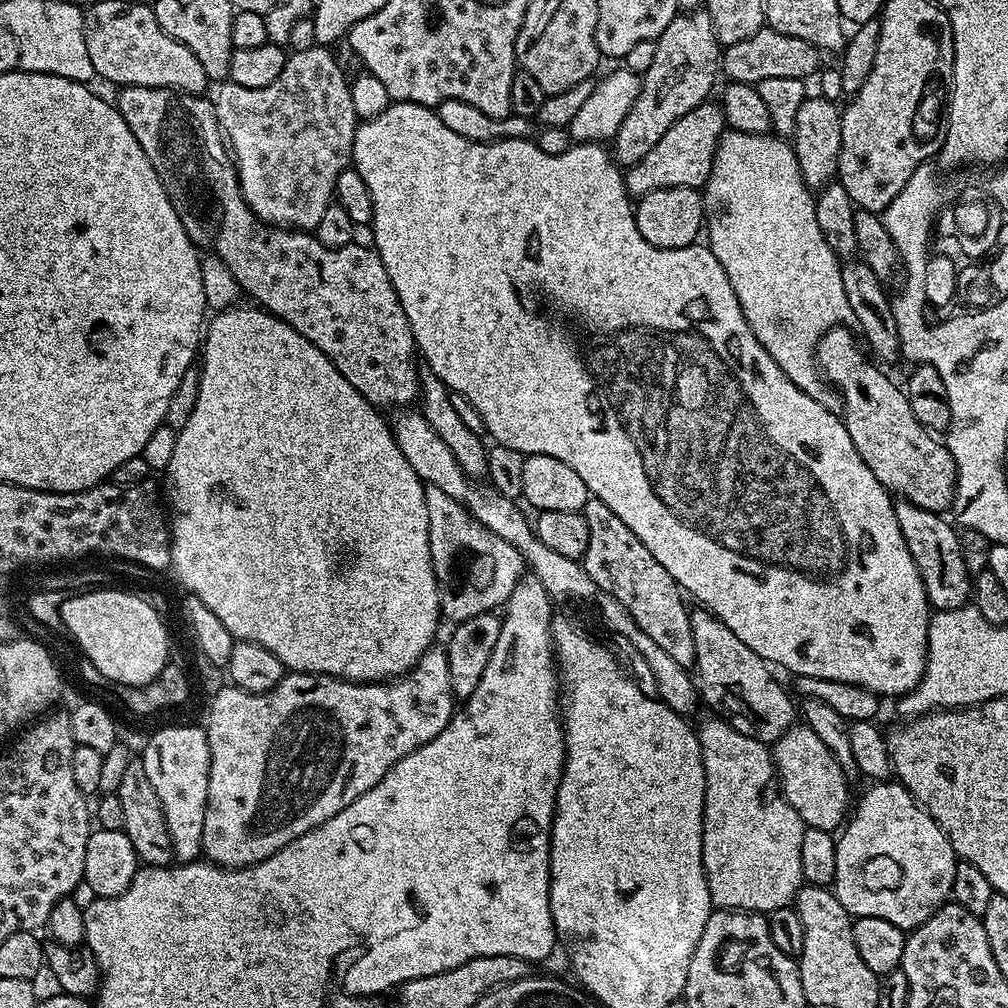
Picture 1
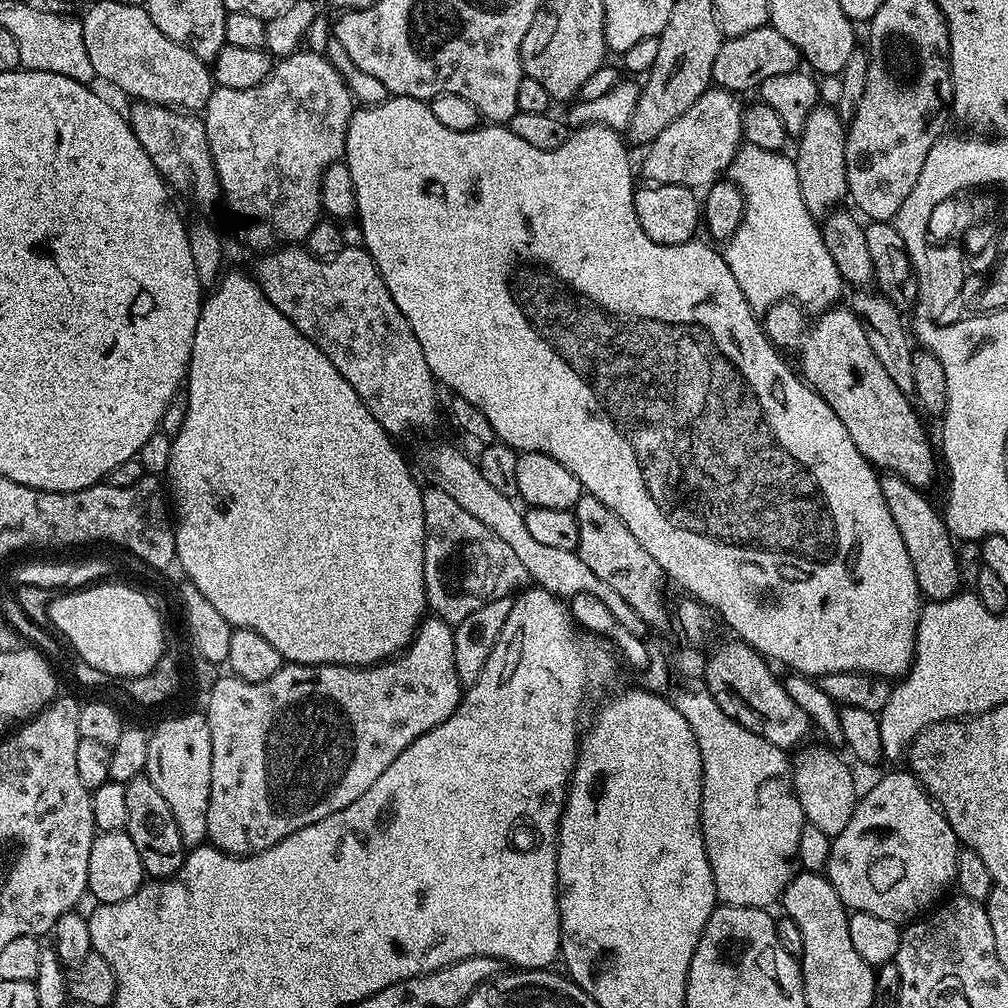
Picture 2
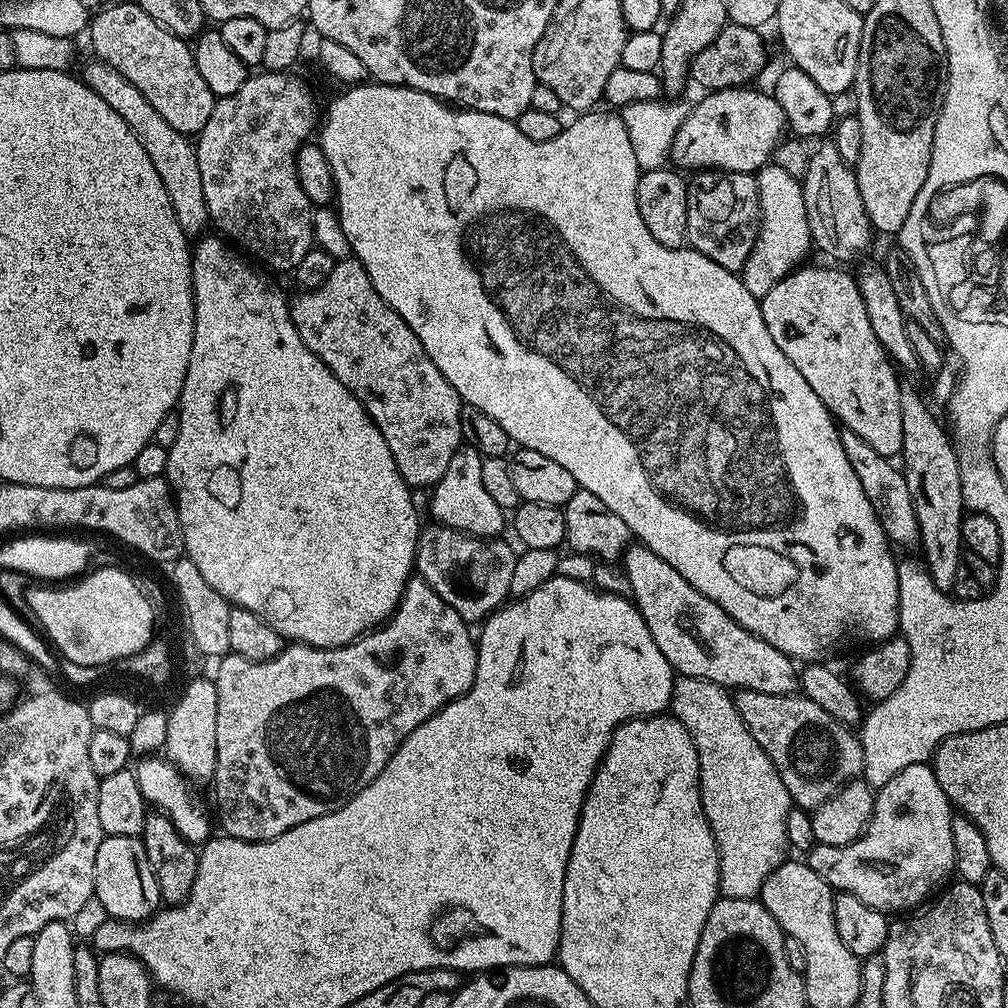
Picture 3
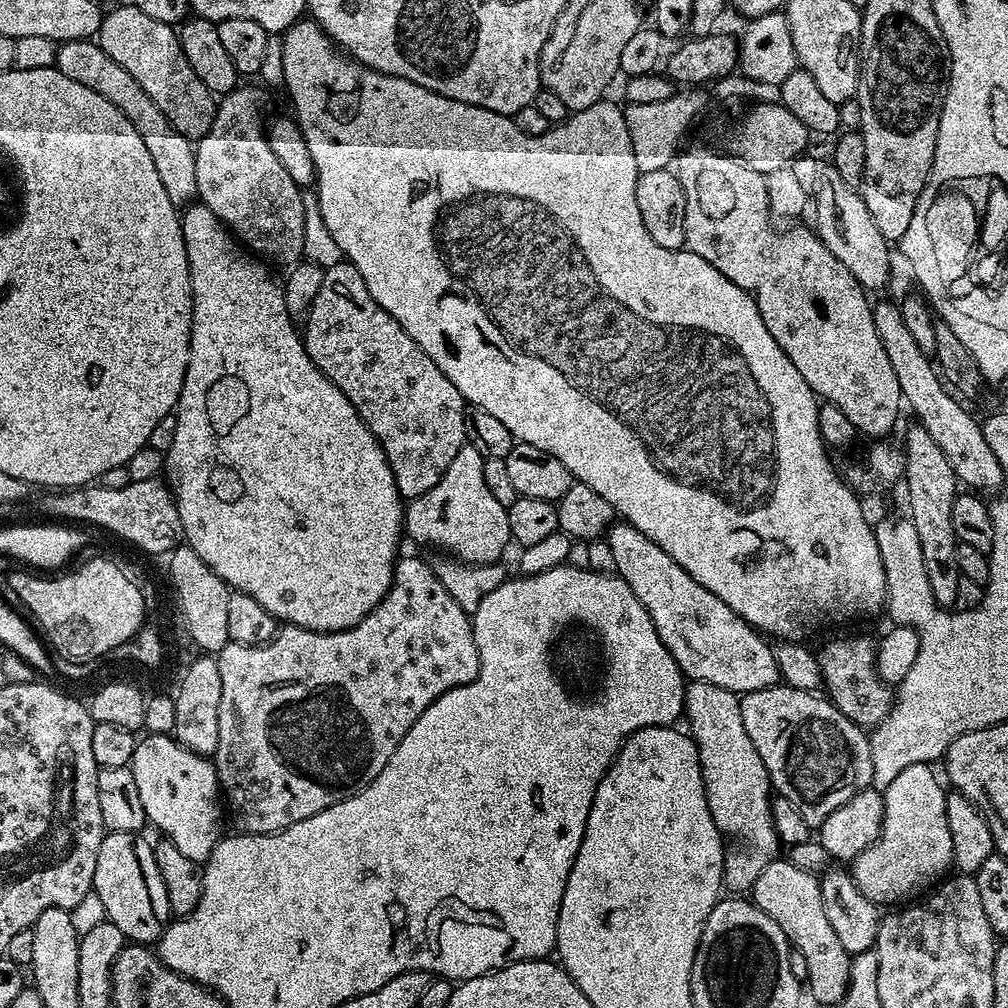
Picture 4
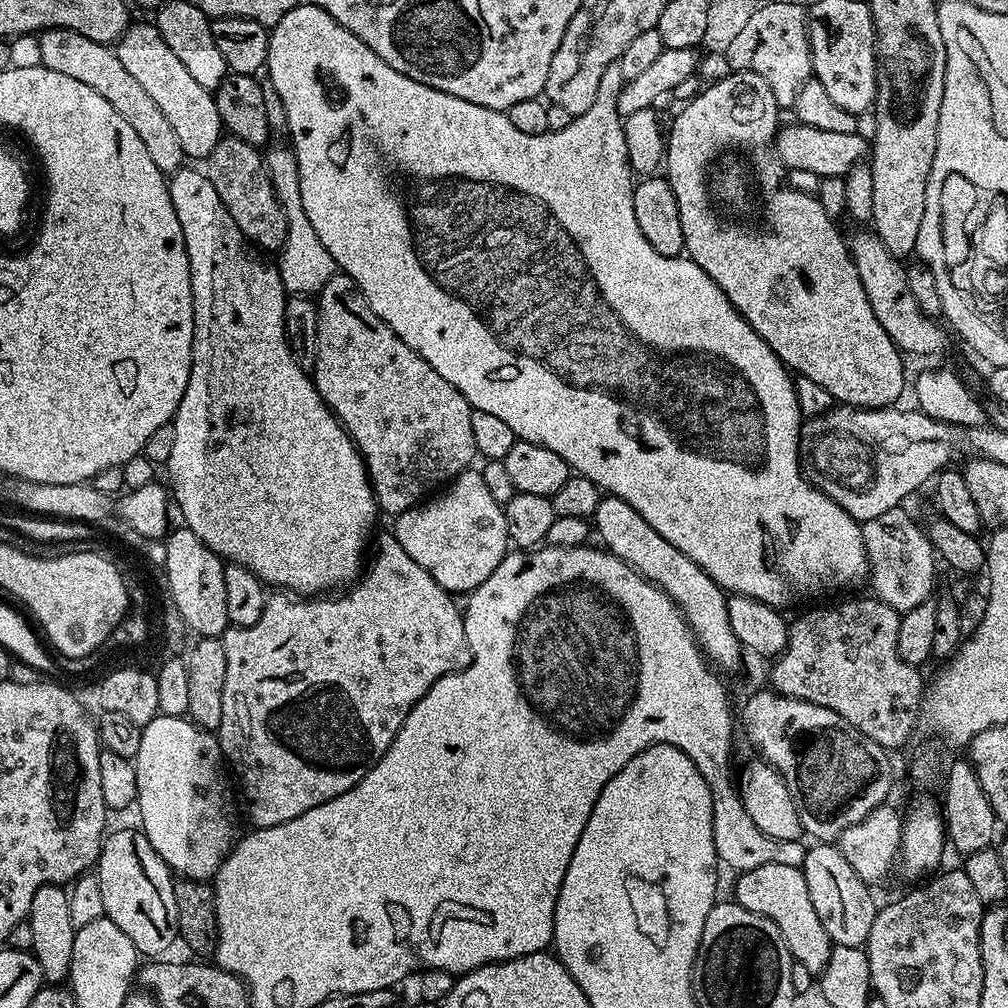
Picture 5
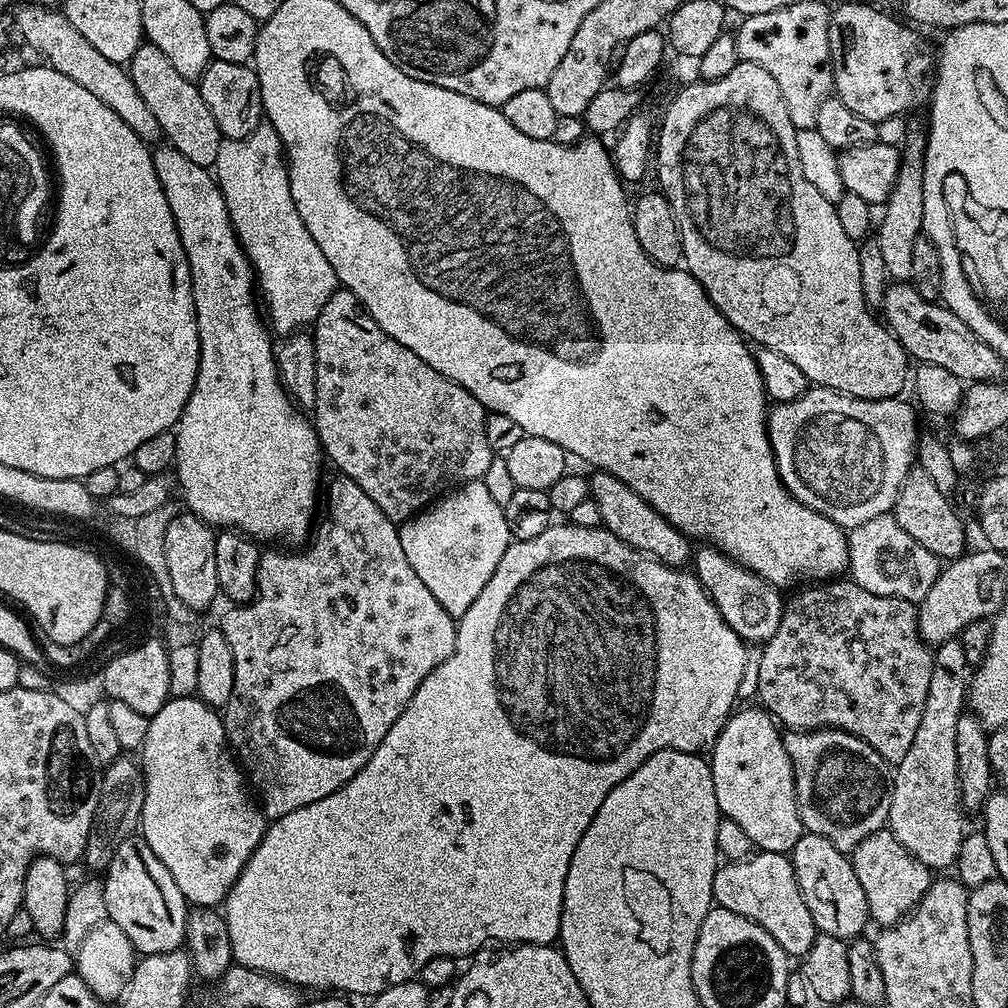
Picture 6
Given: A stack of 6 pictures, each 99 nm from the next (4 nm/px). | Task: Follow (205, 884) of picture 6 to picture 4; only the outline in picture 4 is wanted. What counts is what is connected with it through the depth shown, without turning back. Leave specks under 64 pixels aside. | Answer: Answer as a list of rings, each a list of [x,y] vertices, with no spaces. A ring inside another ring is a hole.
[[[148,734],[137,743],[130,767],[134,774],[134,783],[138,785],[138,795],[142,797],[147,823],[153,824],[160,831],[159,835],[163,839],[174,842],[174,846],[178,846],[178,851],[186,854],[186,858],[197,862],[207,860],[216,843],[222,839],[222,831],[220,832],[222,793],[220,780],[216,776],[215,763],[209,757],[191,752],[171,735]]]

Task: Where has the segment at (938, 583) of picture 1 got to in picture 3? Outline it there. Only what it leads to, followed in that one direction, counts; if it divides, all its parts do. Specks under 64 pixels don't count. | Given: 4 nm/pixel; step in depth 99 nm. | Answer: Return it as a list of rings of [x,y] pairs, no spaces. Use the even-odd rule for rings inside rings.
[[[844,428],[840,441],[846,450],[846,458],[850,458],[850,466],[854,466],[858,482],[862,482],[862,490],[866,490],[866,498],[870,498],[876,517],[880,519],[880,525],[884,527],[889,541],[896,546],[901,544],[904,548],[917,547],[920,544],[920,526],[914,508],[914,498],[910,494],[910,486],[903,471],[897,465],[895,468],[892,465],[895,463],[889,457],[878,454],[878,450],[870,446],[870,442],[858,438],[854,430]]]

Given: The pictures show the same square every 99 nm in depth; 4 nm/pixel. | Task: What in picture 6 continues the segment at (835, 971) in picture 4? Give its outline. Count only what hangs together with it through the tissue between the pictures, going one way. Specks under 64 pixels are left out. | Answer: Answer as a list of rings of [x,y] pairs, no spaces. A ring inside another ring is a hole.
[[[757,851],[747,860],[721,863],[714,874],[712,898],[719,907],[758,922],[790,958],[802,958],[814,946],[818,929],[814,918],[810,918],[806,898],[802,898],[791,859],[785,853]]]

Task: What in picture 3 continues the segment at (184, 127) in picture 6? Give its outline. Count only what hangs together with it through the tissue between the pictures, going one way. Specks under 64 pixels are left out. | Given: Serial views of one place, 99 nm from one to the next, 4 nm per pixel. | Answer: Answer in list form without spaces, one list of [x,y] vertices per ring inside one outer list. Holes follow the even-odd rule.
[[[139,3],[112,4],[100,13],[93,15],[90,20],[92,32],[92,48],[96,51],[95,59],[102,64],[108,64],[114,71],[137,87],[139,93],[154,106],[158,113],[178,132],[198,134],[210,122],[210,114],[214,110],[218,97],[206,86],[202,74],[198,74],[196,57],[193,49],[180,37],[165,30]]]

